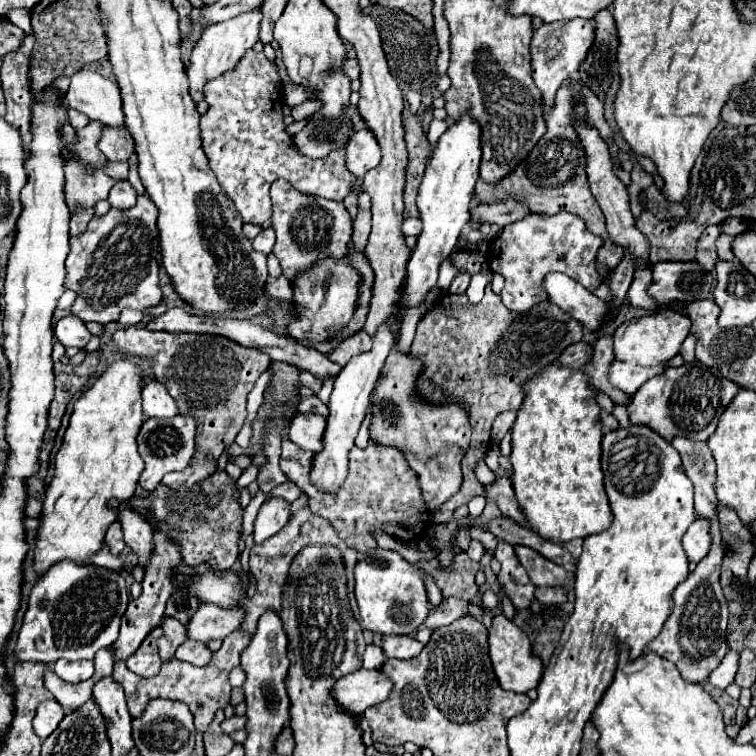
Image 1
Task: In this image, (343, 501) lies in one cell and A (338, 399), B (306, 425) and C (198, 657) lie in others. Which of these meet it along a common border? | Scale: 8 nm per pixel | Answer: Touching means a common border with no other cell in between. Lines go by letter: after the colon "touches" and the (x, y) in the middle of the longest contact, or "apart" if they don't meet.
A: touches (340, 485)
B: touches (292, 441)
C: apart

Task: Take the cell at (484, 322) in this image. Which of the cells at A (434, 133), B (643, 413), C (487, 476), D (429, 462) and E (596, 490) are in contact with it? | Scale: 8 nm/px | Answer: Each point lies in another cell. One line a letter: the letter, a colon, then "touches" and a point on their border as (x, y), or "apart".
A: apart
B: apart
C: touches (476, 475)
D: touches (428, 399)
E: touches (529, 379)

